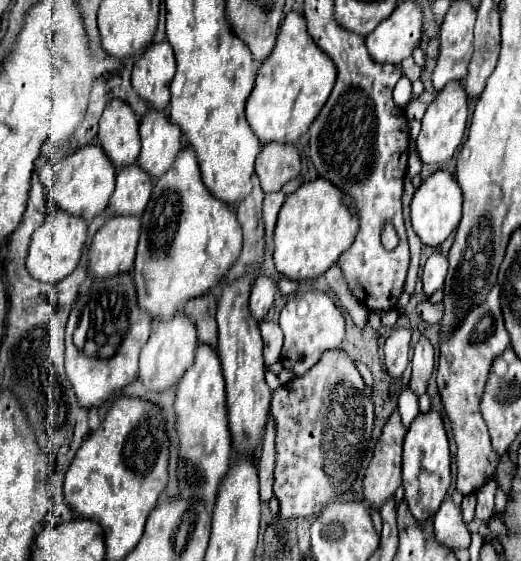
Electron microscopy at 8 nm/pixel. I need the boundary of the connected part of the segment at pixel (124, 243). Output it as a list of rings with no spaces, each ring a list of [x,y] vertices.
[[[140,218],[108,220],[92,238],[88,248],[88,274],[92,278],[112,278],[132,270],[136,242],[140,236]]]

